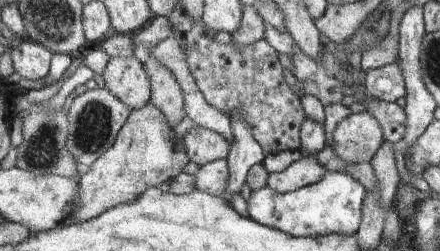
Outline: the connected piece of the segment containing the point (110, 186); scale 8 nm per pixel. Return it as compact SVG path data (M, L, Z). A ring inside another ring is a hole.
M149 101L147 104L143 105L143 107L141 107L141 108L139 108L139 109L133 109L133 110L131 111L131 115L128 117L127 123L125 123L125 124L124 124L124 127L120 129L120 133L119 133L119 135L116 137L116 141L115 141L115 143L112 145L112 147L109 148L108 151L105 152L104 155L101 156L99 160L96 160L96 163L93 164L91 168L82 170L81 179L80 179L80 195L81 195L81 205L80 205L80 208L79 208L79 209L76 209L76 211L73 212L72 215L71 215L67 220L63 221L63 222L61 223L61 225L59 225L59 226L62 226L63 224L67 224L67 223L69 223L69 222L72 222L72 223L79 223L79 221L87 221L87 220L89 220L89 219L93 219L94 217L100 216L101 213L108 212L109 209L111 209L111 208L116 208L117 205L121 205L121 204L124 204L124 203L129 203L129 201L135 201L135 200L137 199L138 196L143 195L143 193L144 193L145 191L147 191L149 188L152 188L152 187L167 188L167 186L170 186L170 185L172 184L172 181L175 180L176 177L180 175L181 171L183 170L183 167L185 167L185 165L186 165L187 163L189 163L190 160L191 160L191 159L189 158L188 151L187 151L187 150L185 149L185 147L184 147L183 141L179 143L179 140L177 140L177 138L175 137L175 131L173 130L172 125L169 123L169 121L168 121L168 119L165 117L165 115L162 114L162 113L160 112L160 109L157 109L157 106L153 105L153 103L151 103L151 102Z

